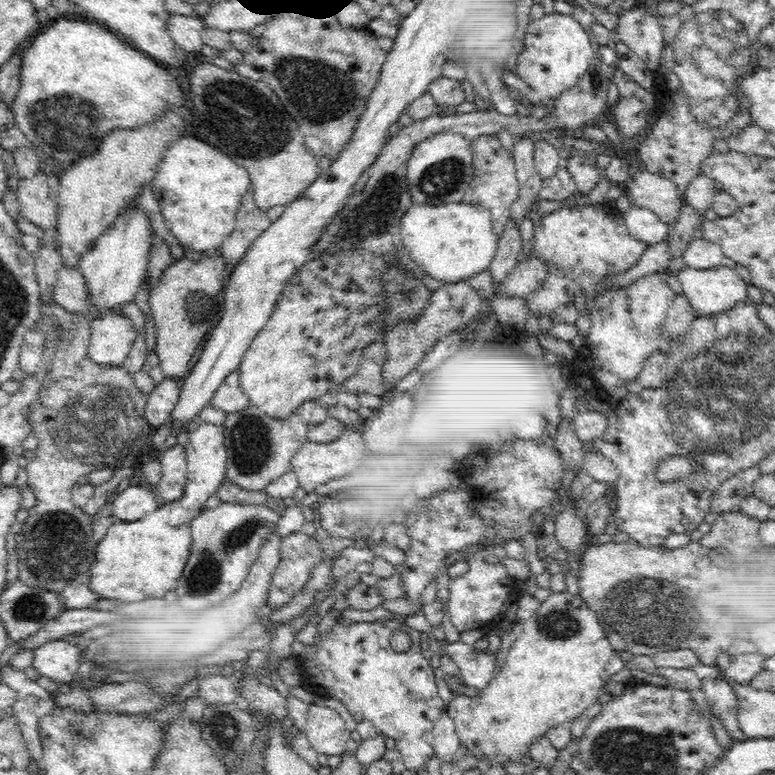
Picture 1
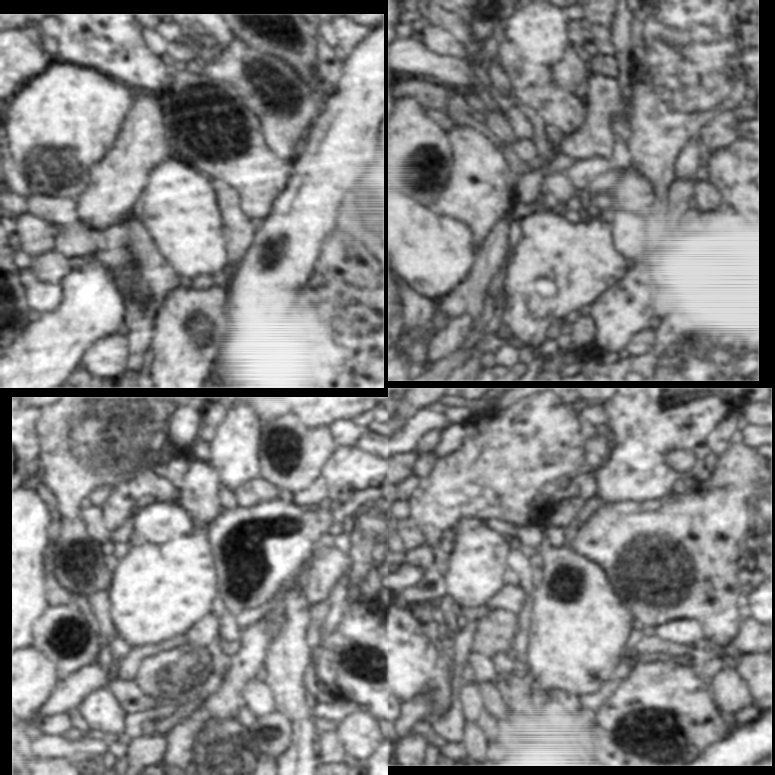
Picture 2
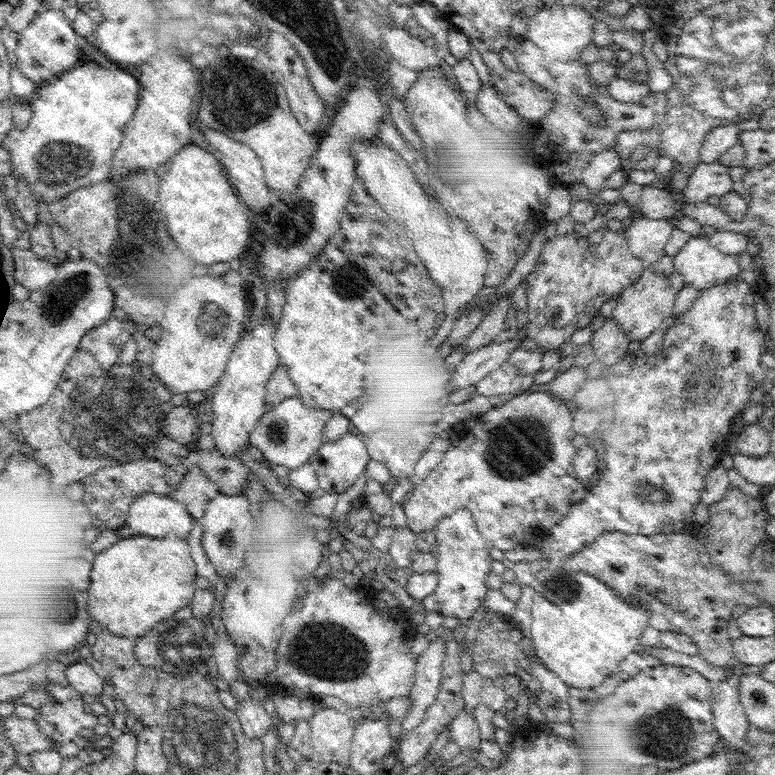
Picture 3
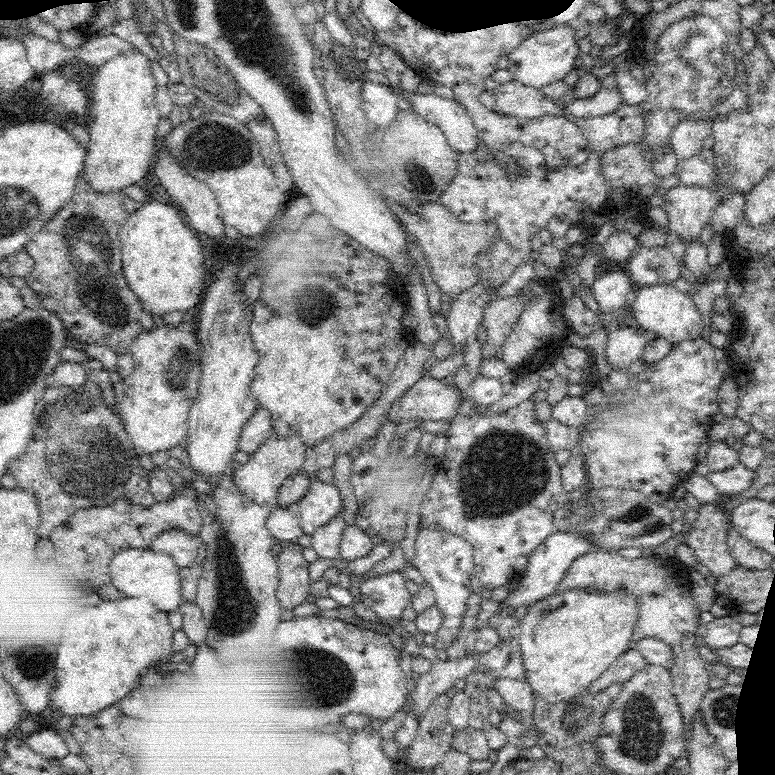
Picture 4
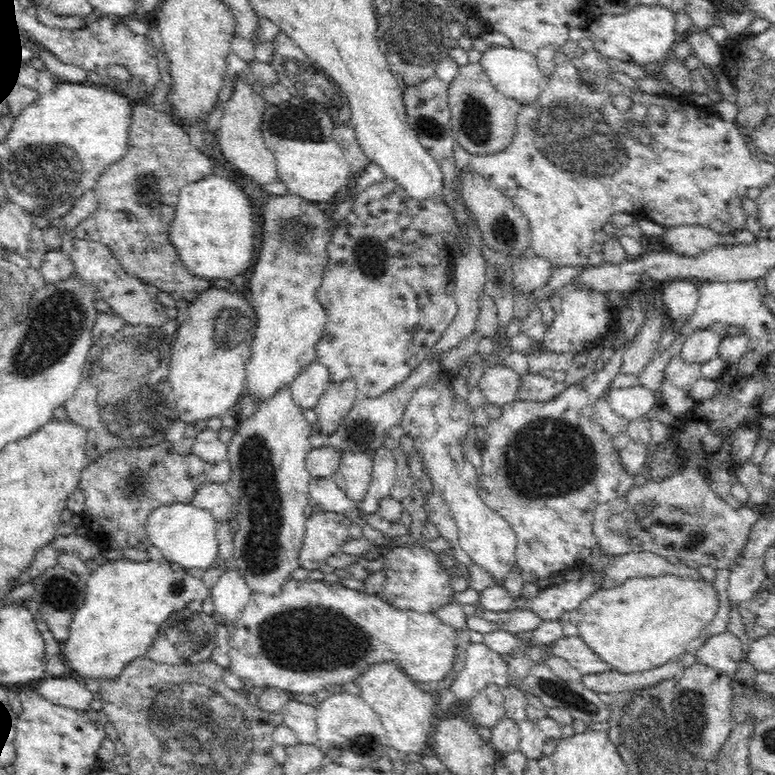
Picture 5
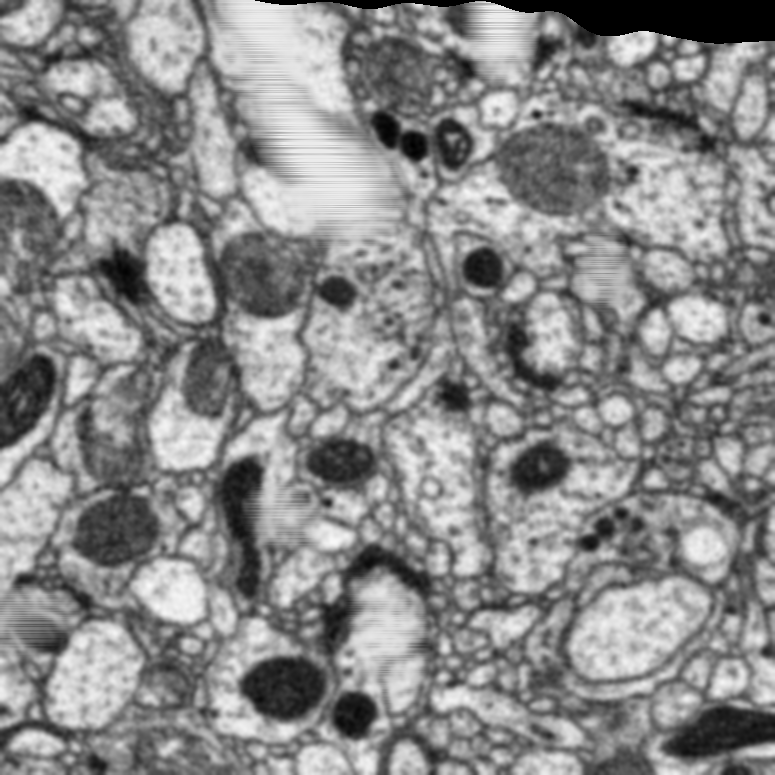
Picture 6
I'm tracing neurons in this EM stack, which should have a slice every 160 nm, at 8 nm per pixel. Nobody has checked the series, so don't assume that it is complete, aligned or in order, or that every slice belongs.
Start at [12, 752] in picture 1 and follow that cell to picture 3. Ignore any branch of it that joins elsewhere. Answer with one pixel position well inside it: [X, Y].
[21, 734]

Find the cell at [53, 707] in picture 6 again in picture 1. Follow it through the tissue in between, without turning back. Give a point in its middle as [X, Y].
[140, 560]

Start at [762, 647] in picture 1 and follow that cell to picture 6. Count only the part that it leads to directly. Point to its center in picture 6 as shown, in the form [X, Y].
[731, 676]

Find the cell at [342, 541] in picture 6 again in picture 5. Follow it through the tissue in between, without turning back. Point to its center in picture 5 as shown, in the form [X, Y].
[324, 493]

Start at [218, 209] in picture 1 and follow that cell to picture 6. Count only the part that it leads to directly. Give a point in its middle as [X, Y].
[175, 271]

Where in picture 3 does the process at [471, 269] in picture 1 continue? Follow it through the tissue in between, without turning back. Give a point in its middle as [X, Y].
[456, 260]

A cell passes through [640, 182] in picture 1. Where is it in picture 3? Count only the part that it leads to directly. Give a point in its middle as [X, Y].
[655, 200]

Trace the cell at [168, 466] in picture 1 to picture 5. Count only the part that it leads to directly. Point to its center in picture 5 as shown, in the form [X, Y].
[213, 498]

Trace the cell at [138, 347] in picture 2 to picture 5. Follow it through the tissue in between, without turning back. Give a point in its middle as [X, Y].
[138, 194]

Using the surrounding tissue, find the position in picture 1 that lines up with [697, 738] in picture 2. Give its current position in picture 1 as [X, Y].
[685, 758]

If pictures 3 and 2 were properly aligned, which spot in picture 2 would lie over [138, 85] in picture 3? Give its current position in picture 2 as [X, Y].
[111, 98]

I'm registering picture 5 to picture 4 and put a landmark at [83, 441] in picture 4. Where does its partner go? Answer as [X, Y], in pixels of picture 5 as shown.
[129, 391]

